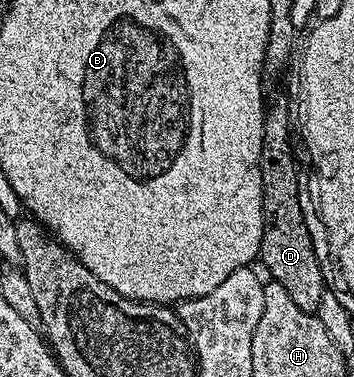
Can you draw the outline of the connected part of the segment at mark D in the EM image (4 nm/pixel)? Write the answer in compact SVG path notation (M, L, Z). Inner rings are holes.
M280 96L273 104L271 101L264 114L260 155L264 233L258 260L264 263L265 270L269 272L267 275L286 289L286 294L290 294L300 309L315 314L326 294L326 268L318 262L318 254L314 254L314 242L310 238L310 230L306 230L306 218L302 218L302 202L298 202L302 177L296 165L296 148L292 145L292 112L287 104L287 98Z

